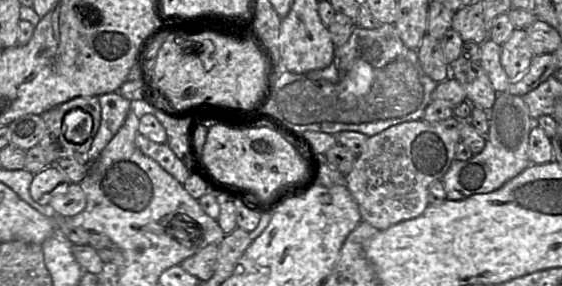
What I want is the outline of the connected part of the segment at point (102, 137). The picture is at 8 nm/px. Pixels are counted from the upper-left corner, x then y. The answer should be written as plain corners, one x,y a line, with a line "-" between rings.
119,92
102,94
98,98
101,105
101,123
88,153
88,166
99,157
131,111
131,101

